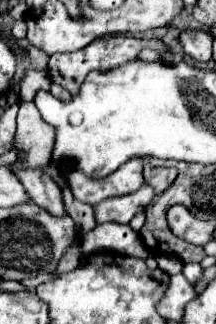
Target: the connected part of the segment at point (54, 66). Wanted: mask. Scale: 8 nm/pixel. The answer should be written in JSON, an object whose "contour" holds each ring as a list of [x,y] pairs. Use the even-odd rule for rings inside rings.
{"contour":[[[113,36],[109,40],[95,40],[91,42],[89,46],[85,46],[83,50],[77,50],[77,52],[69,52],[69,54],[53,54],[49,58],[49,74],[53,78],[53,82],[61,84],[63,88],[67,88],[73,96],[79,92],[79,86],[83,84],[83,80],[87,78],[89,72],[97,70],[97,72],[107,72],[107,70],[113,70],[113,68],[119,68],[131,60],[137,60],[137,54],[143,50],[143,48],[153,48],[153,50],[161,50],[161,52],[169,52],[169,46],[163,42],[163,40],[157,40],[157,38],[151,38],[151,40],[145,40],[145,38],[127,38],[127,36]]]}

